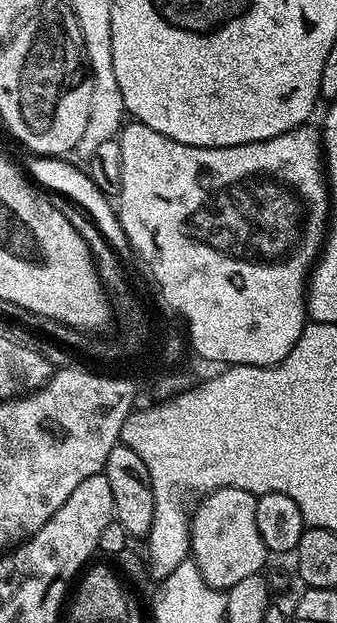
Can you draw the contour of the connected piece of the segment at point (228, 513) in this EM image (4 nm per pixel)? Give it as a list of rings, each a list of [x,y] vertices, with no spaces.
[[[216,489],[207,494],[196,510],[190,513],[190,557],[196,562],[202,579],[215,589],[229,590],[234,583],[250,579],[261,572],[264,560],[270,557],[269,551],[258,535],[256,518],[257,494],[241,489]]]

